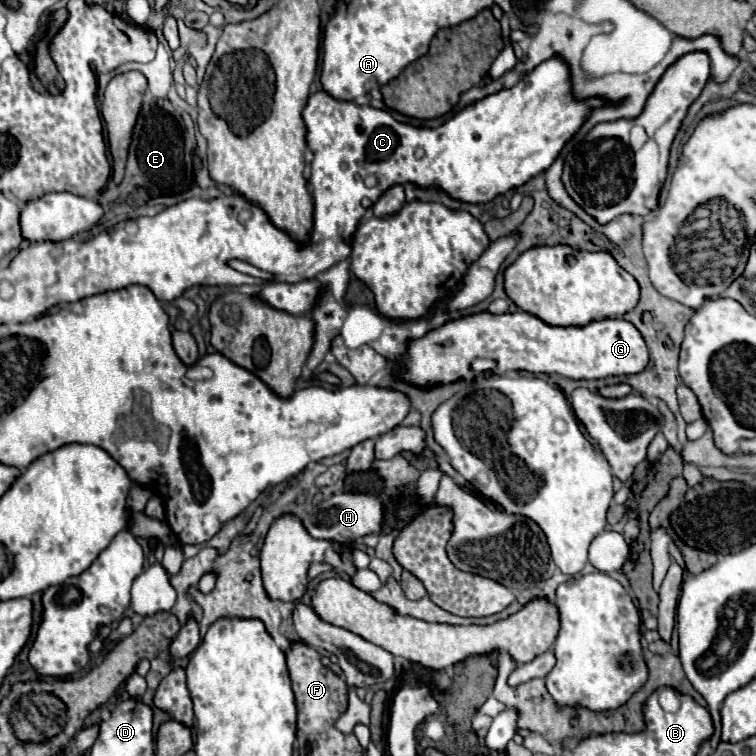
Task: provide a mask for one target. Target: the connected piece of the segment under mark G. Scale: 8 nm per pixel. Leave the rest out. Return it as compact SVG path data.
M481 312L451 320L423 338L411 340L401 376L421 388L459 378L473 380L471 362L475 358L493 360L497 366L491 374L525 370L533 374L559 374L573 380L597 380L643 372L649 364L649 350L639 330L623 318L597 320L587 326L551 326L529 312L501 316Z

